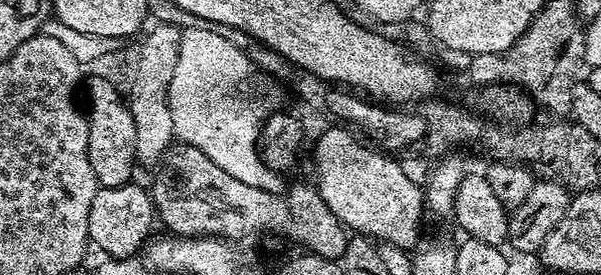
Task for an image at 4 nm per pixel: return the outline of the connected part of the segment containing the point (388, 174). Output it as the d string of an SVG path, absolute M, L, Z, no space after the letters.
M324 127L318 133L319 141L315 144L315 164L319 167L317 187L321 198L327 203L329 210L333 210L333 214L343 223L343 227L352 233L369 236L376 242L392 244L406 250L414 249L420 243L419 231L423 228L423 216L425 217L424 189L420 185L418 188L407 177L406 170L395 161L397 159L366 143L358 144L350 136L351 132L346 127L337 127L339 128Z

